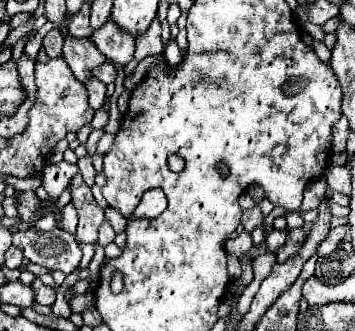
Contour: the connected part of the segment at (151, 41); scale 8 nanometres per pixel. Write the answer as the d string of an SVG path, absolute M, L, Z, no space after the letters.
M155 20L155 24L151 24L151 28L147 30L147 34L143 34L143 38L137 38L137 50L135 50L135 58L131 64L125 66L125 76L131 76L135 66L149 54L163 54L163 42L161 42L161 24L159 20Z

